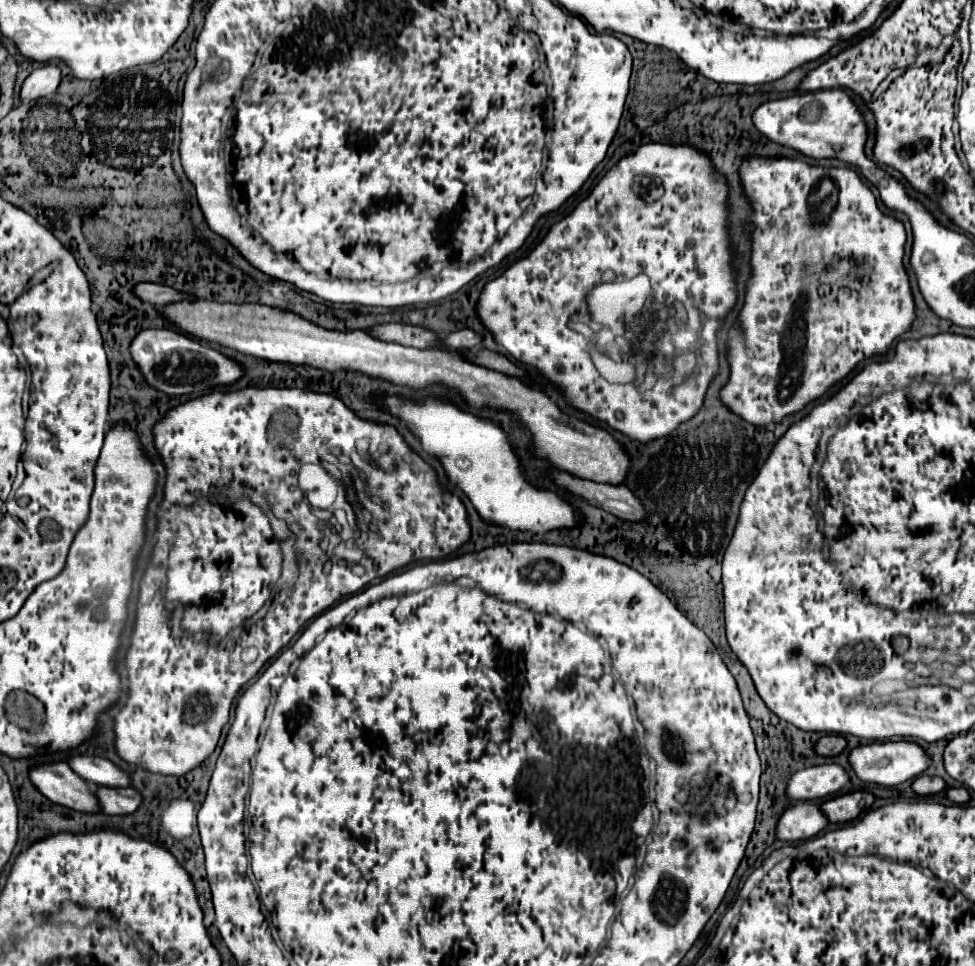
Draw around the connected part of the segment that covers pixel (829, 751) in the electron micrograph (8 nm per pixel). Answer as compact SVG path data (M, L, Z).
M828 734L824 738L818 740L816 744L816 752L822 756L836 756L846 748L846 738L844 736L836 736L836 734Z

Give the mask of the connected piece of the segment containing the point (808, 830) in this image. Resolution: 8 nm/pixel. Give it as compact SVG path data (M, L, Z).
M798 802L782 814L776 832L780 840L792 840L792 842L810 840L822 828L826 828L826 824L828 824L828 818L818 804Z

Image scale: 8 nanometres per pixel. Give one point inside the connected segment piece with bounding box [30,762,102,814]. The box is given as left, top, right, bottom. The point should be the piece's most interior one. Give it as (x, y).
(58, 782)

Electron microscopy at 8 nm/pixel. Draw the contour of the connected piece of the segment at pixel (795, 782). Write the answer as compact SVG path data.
M820 764L796 772L788 782L788 796L794 800L820 800L848 784L850 776L840 764Z

